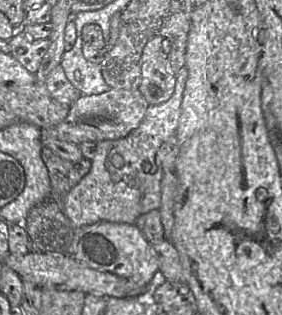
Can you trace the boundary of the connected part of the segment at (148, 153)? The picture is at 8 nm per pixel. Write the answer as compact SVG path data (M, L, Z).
M184 66L176 77L174 92L168 101L155 106L149 105L140 125L126 137L98 142L90 172L69 191L63 200L63 211L74 226L79 228L99 221L135 224L141 214L159 209L161 204L161 168L157 166L156 156L161 145L170 136L176 135L187 78L188 70Z

